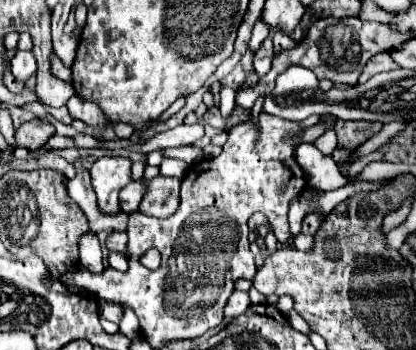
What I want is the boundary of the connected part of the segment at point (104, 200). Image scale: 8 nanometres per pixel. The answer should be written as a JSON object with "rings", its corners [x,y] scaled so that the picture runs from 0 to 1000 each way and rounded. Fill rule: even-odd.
{"rings":[[[240,449],[226,460],[216,483],[221,506],[221,534],[236,557],[236,591],[250,609],[284,609],[288,580],[284,580],[284,551],[293,534],[303,534],[317,506],[313,506],[313,477],[317,454],[313,449]]]}

